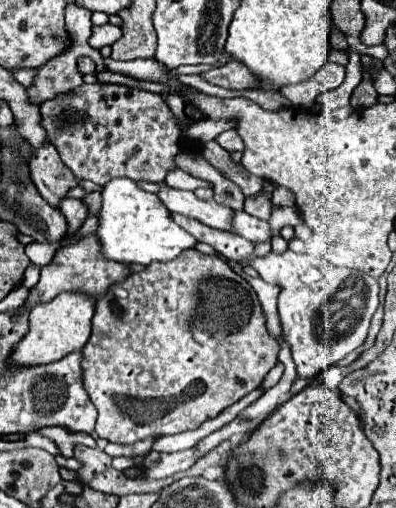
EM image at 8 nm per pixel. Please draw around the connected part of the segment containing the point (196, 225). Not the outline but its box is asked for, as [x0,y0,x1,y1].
[170,212,254,260]

